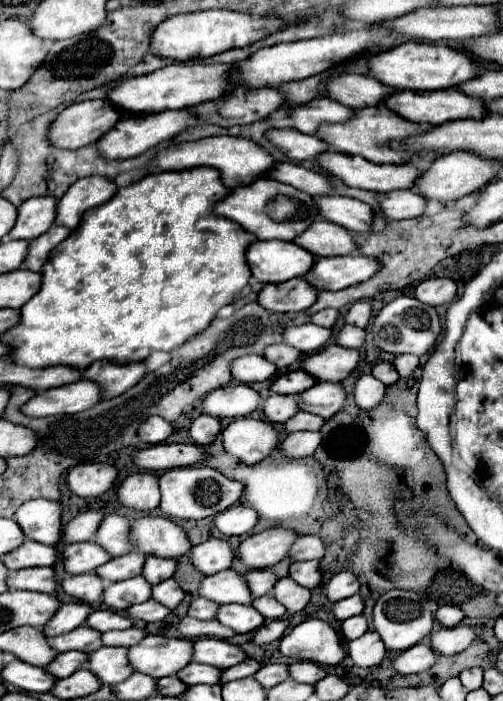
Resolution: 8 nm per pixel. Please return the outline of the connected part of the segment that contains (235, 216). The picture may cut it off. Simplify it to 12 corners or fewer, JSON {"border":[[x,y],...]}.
{"border":[[274,179],[236,187],[216,215],[256,239],[294,241],[320,217]]}

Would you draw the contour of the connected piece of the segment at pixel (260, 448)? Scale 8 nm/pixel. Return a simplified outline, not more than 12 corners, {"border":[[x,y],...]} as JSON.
{"border":[[250,417],[222,431],[226,451],[260,463],[280,443],[272,423]]}

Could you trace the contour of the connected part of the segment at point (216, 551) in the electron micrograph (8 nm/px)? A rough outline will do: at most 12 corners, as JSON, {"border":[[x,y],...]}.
{"border":[[208,539],[190,549],[204,575],[230,569],[236,553],[228,539]]}

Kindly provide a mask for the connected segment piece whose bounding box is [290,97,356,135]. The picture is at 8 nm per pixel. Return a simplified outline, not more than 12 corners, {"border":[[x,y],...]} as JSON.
{"border":[[330,97],[294,107],[294,129],[316,135],[322,123],[356,115]]}

